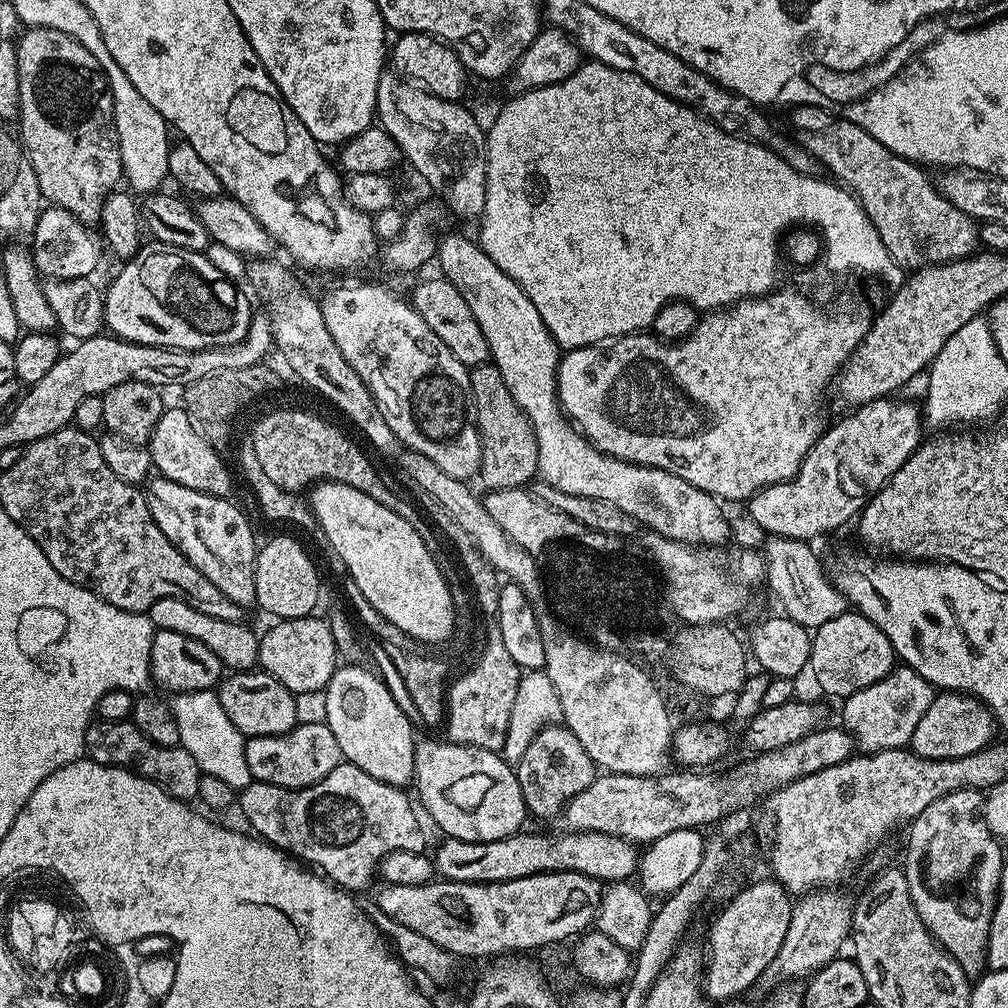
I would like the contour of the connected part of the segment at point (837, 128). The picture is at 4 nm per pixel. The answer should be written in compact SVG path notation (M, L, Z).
M797 104L789 112L792 112L788 116L791 139L856 197L876 228L876 239L888 252L891 263L908 268L904 270L915 270L949 264L951 260L961 260L977 251L977 221L951 204L921 165L894 154L882 146L874 134L866 134L862 126L830 110Z

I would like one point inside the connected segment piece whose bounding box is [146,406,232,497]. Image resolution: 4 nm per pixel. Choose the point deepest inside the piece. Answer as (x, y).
(180, 453)

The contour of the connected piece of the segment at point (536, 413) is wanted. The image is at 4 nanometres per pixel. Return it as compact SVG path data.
M445 235L439 241L435 263L440 263L439 275L451 282L458 294L466 300L482 338L486 340L491 363L495 364L498 374L502 374L502 382L506 382L506 390L514 394L514 402L526 414L534 434L538 438L538 476L541 481L566 494L578 494L590 498L604 499L625 511L637 525L644 524L649 533L665 536L671 540L683 540L693 546L720 546L728 536L728 524L722 517L716 516L722 508L721 501L708 492L692 488L686 478L678 478L665 468L655 468L645 464L635 464L629 460L619 460L610 454L600 452L579 432L576 425L564 414L558 403L556 394L556 370L560 366L562 349L550 334L548 327L542 322L542 316L534 310L530 298L524 291L484 253L475 239L467 240L464 236Z

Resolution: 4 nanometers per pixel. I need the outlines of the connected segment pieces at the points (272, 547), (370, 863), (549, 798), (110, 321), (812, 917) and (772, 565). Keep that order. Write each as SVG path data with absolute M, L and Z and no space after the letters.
M276 536L259 545L254 570L255 607L269 612L276 620L289 620L313 615L317 611L316 603L320 600L320 576L316 573L316 564L308 557L308 552L292 536Z
M341 762L330 770L330 774L326 774L326 778L322 778L322 782L305 788L283 788L270 782L253 780L245 788L239 789L238 809L244 815L245 822L253 828L249 829L259 839L319 870L333 884L349 893L360 894L363 888L371 886L372 879L377 879L380 860L386 854L394 850L425 851L424 832L406 793L404 788L395 788L386 782L378 782L378 778L370 778L370 774L358 766Z
M563 723L551 724L534 734L530 746L526 746L526 754L515 761L514 771L518 778L518 786L522 790L525 809L536 816L555 817L561 813L568 803L598 775L598 767L591 760L582 742Z
M148 242L141 247L139 252L134 253L129 260L123 261L120 273L112 280L112 285L109 286L108 292L103 293L104 297L104 328L113 336L117 336L119 340L129 340L131 344L149 344L150 346L158 346L159 348L183 348L185 352L200 352L203 348L224 348L228 344L237 344L241 338L248 332L248 322L250 319L249 313L240 312L240 296L236 293L237 285L233 281L228 280L218 270L214 270L214 266L210 266L207 255L204 252L191 252L190 250L182 250L178 246L170 246L169 244L162 244L159 242Z
M813 890L793 903L790 930L786 930L786 938L782 938L782 950L774 954L774 962L760 975L759 987L772 990L779 985L776 984L779 980L811 978L819 968L825 968L841 955L840 947L846 944L852 930L854 900L851 895L836 891L840 890Z
M768 536L762 555L765 563L765 581L771 592L782 606L783 615L790 617L804 628L815 630L823 622L849 609L849 602L832 584L831 579L823 572L822 566L804 540L786 538L785 536Z

